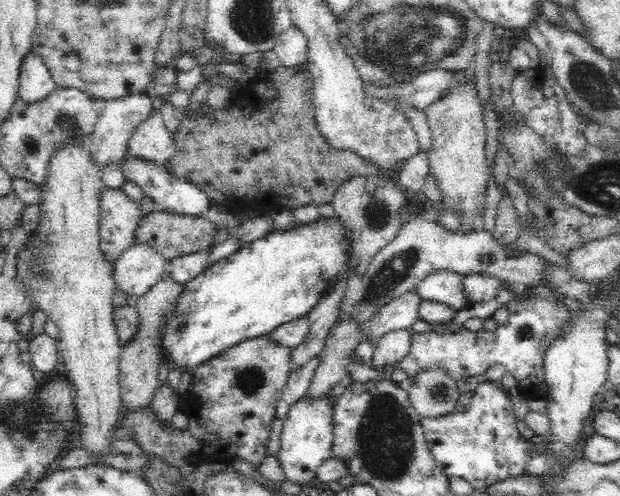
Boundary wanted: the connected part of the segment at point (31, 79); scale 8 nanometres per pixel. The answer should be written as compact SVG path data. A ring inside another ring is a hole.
M32 53L24 57L19 80L19 98L26 106L41 103L57 86L45 62Z

